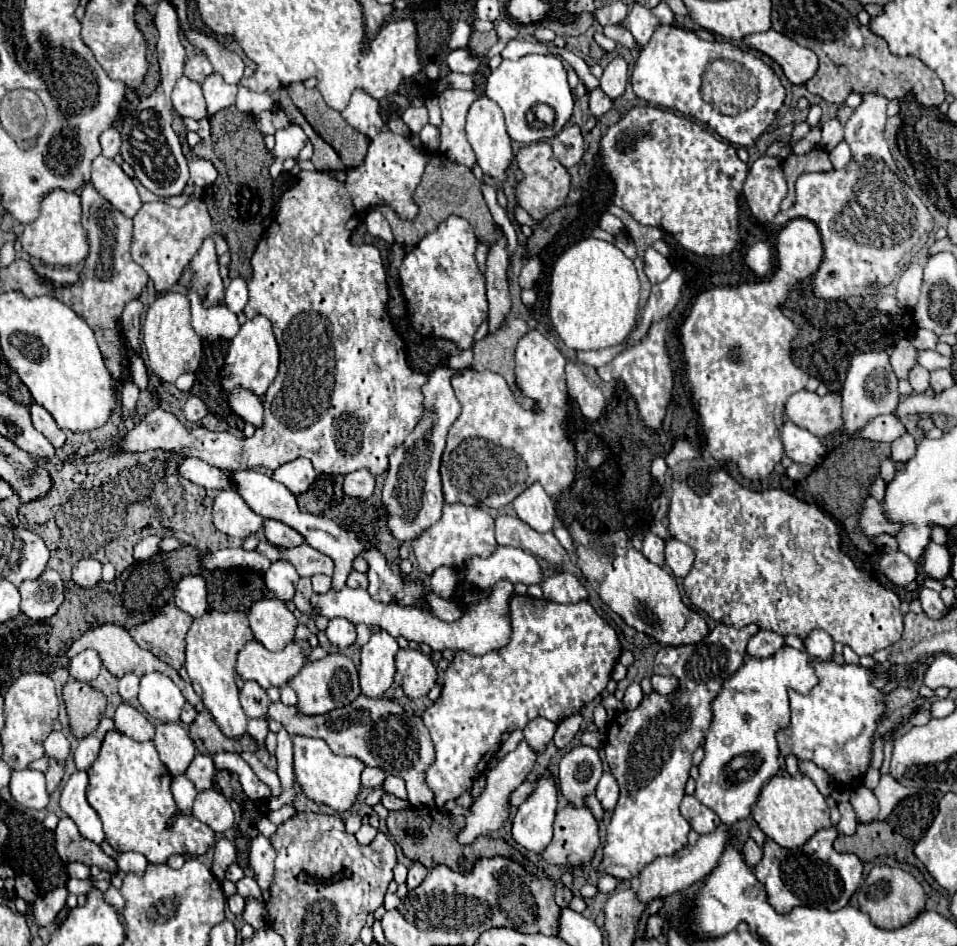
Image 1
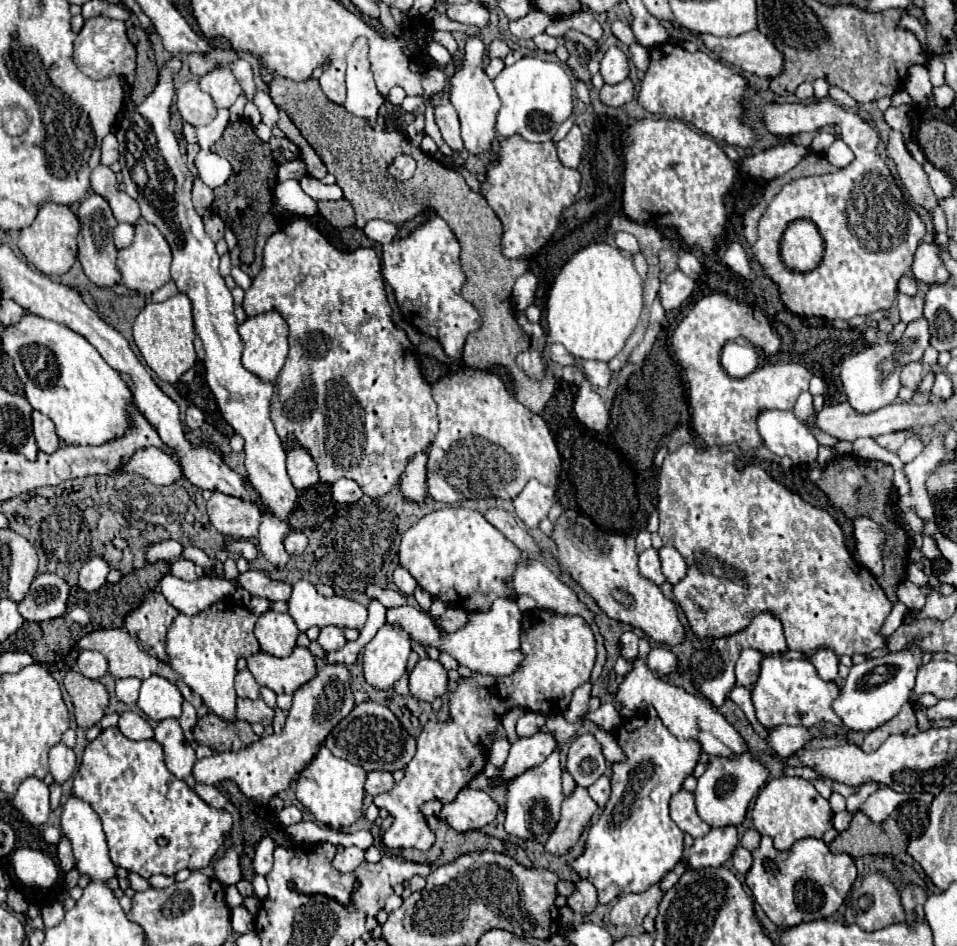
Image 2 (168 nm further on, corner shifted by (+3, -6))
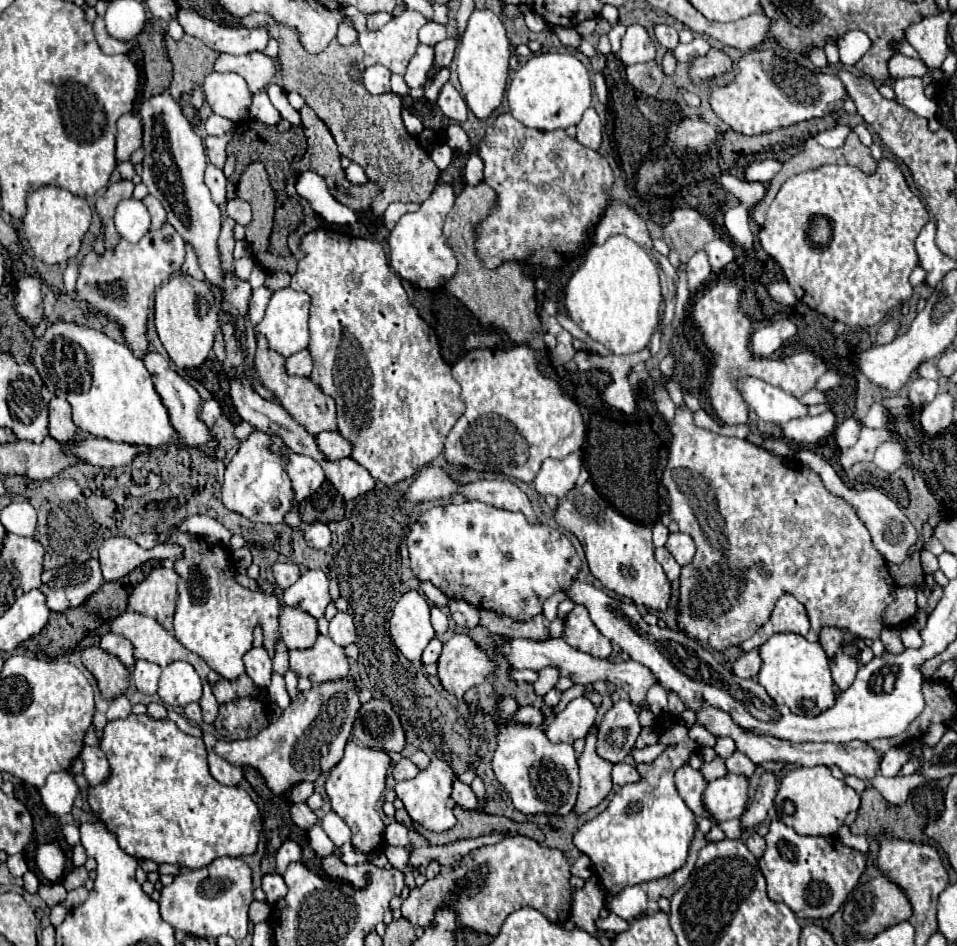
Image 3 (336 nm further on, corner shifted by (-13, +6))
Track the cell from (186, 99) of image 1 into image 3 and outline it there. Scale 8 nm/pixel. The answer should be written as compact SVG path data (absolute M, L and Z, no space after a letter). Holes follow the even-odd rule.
M212 72L204 80L204 94L210 108L234 122L246 120L252 104L252 92L248 84L238 74L218 74Z

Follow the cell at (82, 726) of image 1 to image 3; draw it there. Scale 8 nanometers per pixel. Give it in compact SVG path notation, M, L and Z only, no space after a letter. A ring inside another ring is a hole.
M90 646L82 650L82 664L96 676L98 688L104 698L112 700L126 692L130 686L130 672L126 666L100 646Z

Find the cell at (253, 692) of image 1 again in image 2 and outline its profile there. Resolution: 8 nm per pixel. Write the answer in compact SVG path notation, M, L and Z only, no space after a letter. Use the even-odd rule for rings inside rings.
M242 670L236 674L236 694L240 698L250 698L250 700L260 698L260 686L256 684L256 680L248 670Z

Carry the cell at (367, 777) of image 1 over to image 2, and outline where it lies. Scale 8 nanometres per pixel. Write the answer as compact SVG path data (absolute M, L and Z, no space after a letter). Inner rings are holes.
M368 772L366 784L364 784L366 792L372 796L378 796L382 792L388 792L394 788L394 780L390 772Z

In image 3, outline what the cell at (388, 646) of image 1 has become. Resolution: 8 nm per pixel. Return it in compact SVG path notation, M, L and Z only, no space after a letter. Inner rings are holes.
M410 590L398 600L390 618L390 636L410 662L420 660L422 650L436 636L430 624L430 606L420 592Z

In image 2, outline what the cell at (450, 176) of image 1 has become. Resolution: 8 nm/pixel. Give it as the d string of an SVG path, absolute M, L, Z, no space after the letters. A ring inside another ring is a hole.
M280 78L280 80L272 80L268 88L274 104L288 114L288 118L298 126L298 130L308 140L308 144L322 158L328 172L336 176L336 184L342 188L344 198L356 210L358 228L364 228L366 222L372 218L380 218L401 227L421 214L423 209L434 210L440 218L444 218L450 224L462 246L462 262L466 272L466 284L462 288L462 296L468 302L472 302L482 316L482 328L472 336L468 336L462 360L468 368L476 368L476 370L492 370L494 366L506 368L512 376L514 398L520 404L524 404L530 412L540 414L554 392L556 380L552 372L546 372L546 378L542 382L536 382L524 376L524 372L520 372L520 368L516 366L514 360L516 352L528 348L530 336L522 332L510 308L512 286L516 278L528 270L530 258L510 260L502 254L504 228L498 216L488 206L486 198L474 194L458 170L448 168L438 160L434 160L432 156L426 156L420 148L414 148L402 132L368 128L368 124L364 124L362 118L346 112L338 104L332 104L320 90L318 80L310 78L304 82L292 82ZM400 154L412 156L418 164L416 174L408 182L396 182L386 172L388 162Z

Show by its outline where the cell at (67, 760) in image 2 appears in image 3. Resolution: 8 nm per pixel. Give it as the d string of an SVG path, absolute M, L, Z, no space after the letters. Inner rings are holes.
M84 746L80 752L84 760L84 776L92 786L104 784L110 778L110 764L106 754L96 746Z

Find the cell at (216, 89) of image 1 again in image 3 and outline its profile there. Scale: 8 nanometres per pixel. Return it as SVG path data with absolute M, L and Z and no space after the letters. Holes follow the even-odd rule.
M250 52L244 56L232 56L232 54L218 54L214 62L216 72L236 72L248 80L248 86L252 92L264 90L270 86L276 68L274 58L266 56L264 52Z

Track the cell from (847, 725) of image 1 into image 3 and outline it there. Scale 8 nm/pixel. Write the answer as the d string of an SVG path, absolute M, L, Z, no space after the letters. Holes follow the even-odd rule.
M794 632L774 634L764 646L758 648L762 658L762 668L758 672L758 682L766 688L776 704L788 706L794 714L814 716L832 708L836 698L836 688L830 676L830 664L826 652L818 642L810 642Z

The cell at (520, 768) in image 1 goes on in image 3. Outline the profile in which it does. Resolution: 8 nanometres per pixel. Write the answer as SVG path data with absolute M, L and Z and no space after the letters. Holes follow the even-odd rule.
M574 698L560 714L546 724L544 732L552 742L572 744L578 738L586 738L588 730L596 722L596 706L586 698Z

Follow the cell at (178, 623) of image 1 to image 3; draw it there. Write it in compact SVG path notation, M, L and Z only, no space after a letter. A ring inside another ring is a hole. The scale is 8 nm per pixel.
M154 568L128 596L134 612L156 618L166 630L172 630L172 616L176 608L178 576L170 568Z

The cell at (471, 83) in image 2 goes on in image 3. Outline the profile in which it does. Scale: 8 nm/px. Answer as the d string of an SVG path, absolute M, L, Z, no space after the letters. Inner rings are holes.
M474 8L458 44L458 76L468 108L480 120L486 120L500 106L504 98L508 78L508 58L510 58L510 42L502 20L490 8Z

